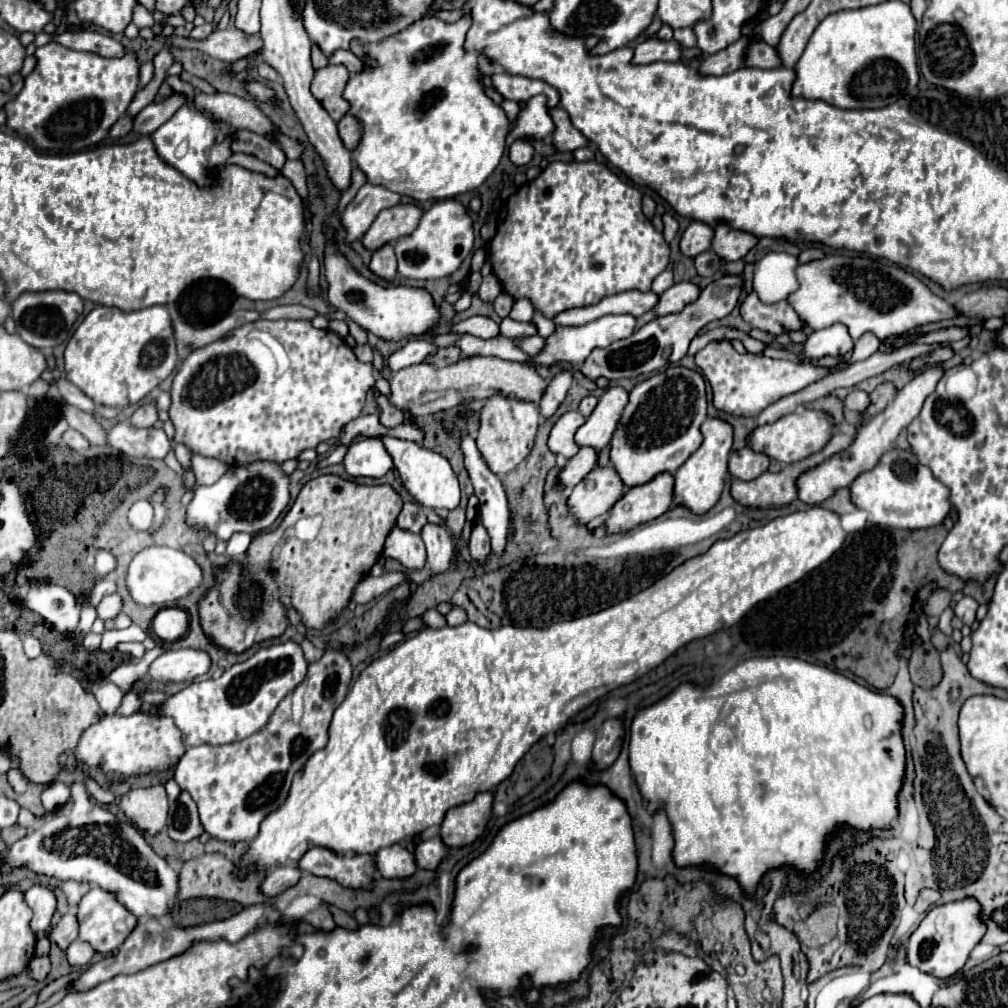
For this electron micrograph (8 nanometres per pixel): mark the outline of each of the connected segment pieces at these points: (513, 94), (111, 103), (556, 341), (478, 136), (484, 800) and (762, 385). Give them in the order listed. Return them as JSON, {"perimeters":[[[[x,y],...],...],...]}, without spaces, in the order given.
{"perimeters":[[[[497,71],[491,75],[491,83],[493,83],[495,91],[501,93],[503,99],[511,99],[515,103],[525,103],[535,95],[545,95],[547,105],[551,109],[559,105],[559,93],[551,85],[547,85],[545,81],[527,79],[521,75],[509,75],[509,73]]],[[[55,41],[37,47],[35,51],[37,67],[25,77],[23,89],[17,93],[15,99],[5,103],[5,115],[7,115],[7,127],[21,137],[29,137],[37,149],[49,151],[49,153],[77,153],[87,147],[97,145],[111,129],[111,125],[125,113],[129,107],[133,95],[139,89],[139,67],[131,53],[127,53],[121,59],[105,59],[95,53],[79,53],[73,49],[67,49]]],[[[605,315],[605,317],[599,317],[581,327],[557,327],[557,331],[545,339],[545,349],[537,357],[533,357],[533,363],[541,365],[541,367],[555,365],[557,361],[581,365],[595,347],[607,347],[613,341],[631,337],[635,331],[635,323],[637,323],[637,319],[633,315]]],[[[427,17],[403,33],[387,37],[387,41],[365,45],[367,55],[377,59],[379,67],[369,65],[367,71],[351,75],[343,97],[351,103],[349,113],[363,125],[363,137],[353,151],[353,161],[373,185],[383,185],[415,201],[451,199],[477,189],[499,165],[509,121],[503,109],[483,93],[479,69],[473,67],[471,57],[463,49],[469,27],[471,17],[463,17],[451,25]]],[[[477,793],[473,801],[457,805],[445,813],[441,821],[441,841],[447,847],[463,847],[473,843],[491,817],[491,793]]],[[[729,339],[707,343],[695,355],[695,365],[703,371],[713,391],[715,409],[733,417],[757,417],[767,405],[801,391],[803,387],[825,377],[829,369],[813,367],[809,363],[793,363],[783,359],[771,359],[755,353],[737,353]]]]}

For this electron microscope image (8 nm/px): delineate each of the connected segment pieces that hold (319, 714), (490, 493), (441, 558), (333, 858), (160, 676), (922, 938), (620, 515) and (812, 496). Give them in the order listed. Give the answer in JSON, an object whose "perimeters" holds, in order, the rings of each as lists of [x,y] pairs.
{"perimeters":[[[[327,647],[319,661],[309,663],[303,715],[299,721],[293,721],[291,703],[285,697],[259,733],[235,745],[197,745],[187,749],[175,767],[175,781],[197,803],[201,823],[209,835],[231,842],[254,839],[261,821],[287,799],[291,781],[303,771],[305,761],[327,745],[331,715],[345,699],[351,675],[353,667],[345,651],[341,647]]],[[[463,435],[461,437],[461,443],[459,443],[459,449],[463,453],[463,463],[465,463],[465,469],[469,473],[469,479],[471,479],[471,485],[475,489],[475,495],[479,497],[479,513],[481,513],[481,519],[483,519],[483,525],[487,527],[489,531],[489,537],[491,537],[491,547],[495,553],[501,553],[503,551],[503,545],[507,541],[507,529],[509,529],[509,509],[507,509],[507,497],[503,493],[503,485],[501,485],[501,479],[491,473],[491,469],[487,467],[481,451],[477,449],[475,445],[475,439],[471,435]]],[[[427,523],[421,529],[421,537],[423,537],[425,547],[427,547],[429,565],[423,571],[413,573],[415,583],[425,581],[433,573],[447,571],[449,565],[451,565],[451,559],[453,559],[453,549],[455,549],[455,545],[453,545],[453,541],[451,541],[451,537],[449,537],[449,533],[447,533],[447,529],[443,525]]],[[[313,847],[305,851],[305,855],[297,861],[297,867],[317,877],[335,879],[343,887],[353,887],[353,889],[369,887],[375,873],[373,855],[347,857],[347,855],[337,855],[325,847]]],[[[169,649],[149,667],[149,677],[163,683],[191,681],[209,671],[211,659],[199,649]]],[[[965,899],[965,901],[933,907],[927,913],[927,917],[921,921],[921,925],[909,937],[907,963],[939,979],[947,979],[955,975],[965,965],[971,949],[985,935],[985,925],[979,919],[979,911],[981,909],[975,899]]],[[[663,473],[639,489],[625,489],[623,497],[611,507],[611,515],[599,527],[603,533],[625,533],[641,523],[661,517],[673,503],[673,475]]],[[[933,365],[933,367],[927,367],[923,373],[915,375],[899,393],[897,397],[891,401],[891,405],[875,415],[871,421],[867,421],[863,427],[859,427],[857,431],[857,437],[855,441],[849,445],[847,451],[831,457],[831,461],[825,461],[823,465],[817,465],[815,469],[807,471],[803,477],[799,477],[797,481],[797,487],[799,487],[799,499],[809,503],[809,505],[819,505],[821,501],[825,501],[827,497],[831,497],[831,493],[835,493],[835,489],[841,489],[841,487],[849,487],[851,481],[863,471],[863,469],[871,469],[873,465],[877,465],[879,457],[891,449],[891,445],[895,443],[897,435],[901,429],[905,429],[913,419],[915,415],[921,411],[925,399],[935,391],[935,385],[939,383],[939,379],[943,377],[943,367],[941,365]]]]}

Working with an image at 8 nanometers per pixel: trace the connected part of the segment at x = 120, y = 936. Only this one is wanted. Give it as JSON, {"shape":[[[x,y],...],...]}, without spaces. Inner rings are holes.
{"shape":[[[93,887],[79,903],[77,907],[77,919],[79,919],[79,939],[91,943],[91,947],[99,953],[115,951],[123,945],[123,941],[129,937],[129,933],[135,929],[137,919],[135,915],[119,903],[117,895],[111,891],[105,891],[101,887]]]}

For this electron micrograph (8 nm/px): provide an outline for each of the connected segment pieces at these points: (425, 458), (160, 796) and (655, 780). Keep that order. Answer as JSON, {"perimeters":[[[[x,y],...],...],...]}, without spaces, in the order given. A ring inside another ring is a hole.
{"perimeters":[[[[381,435],[379,437],[387,449],[387,453],[393,457],[393,467],[397,469],[405,489],[413,495],[413,499],[429,509],[455,509],[459,505],[459,481],[457,475],[453,473],[449,461],[435,453],[425,449],[419,443],[411,443],[411,441],[403,441],[397,437],[389,437],[389,435]]],[[[161,785],[125,793],[121,797],[119,807],[127,815],[127,819],[131,819],[131,823],[137,825],[137,829],[149,835],[157,835],[167,823],[169,803],[165,787]]],[[[784,655],[751,657],[739,663],[737,667],[729,669],[717,681],[705,687],[699,687],[695,683],[681,683],[661,701],[641,709],[631,721],[629,763],[631,763],[633,777],[637,781],[639,793],[643,801],[647,801],[647,811],[655,813],[663,807],[667,813],[667,819],[673,827],[673,839],[675,839],[673,853],[671,853],[675,865],[677,867],[709,865],[713,871],[733,877],[745,895],[753,895],[763,875],[771,869],[779,869],[787,865],[803,875],[817,871],[823,863],[827,845],[837,835],[839,827],[851,827],[857,831],[891,829],[891,821],[899,813],[897,797],[905,777],[905,745],[903,745],[903,733],[901,733],[903,717],[905,717],[905,709],[897,697],[871,691],[827,666],[807,663],[797,657]]]]}

